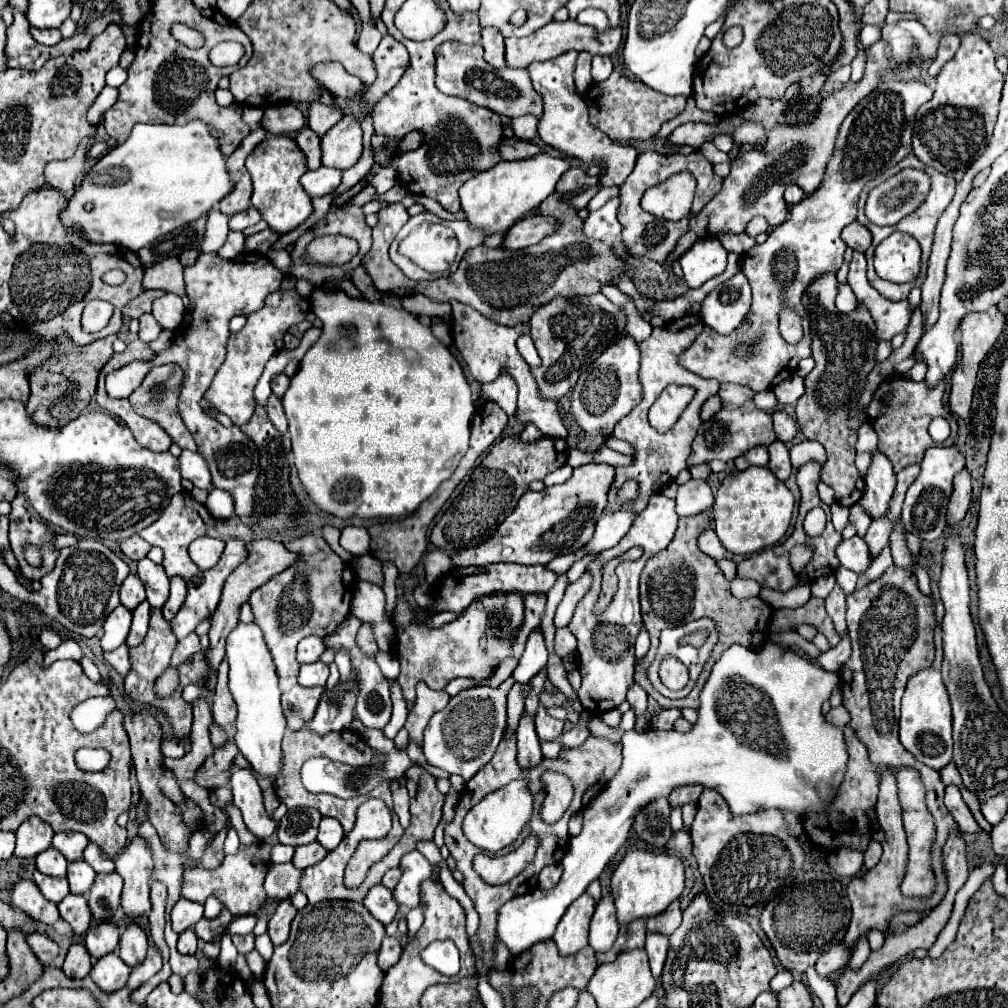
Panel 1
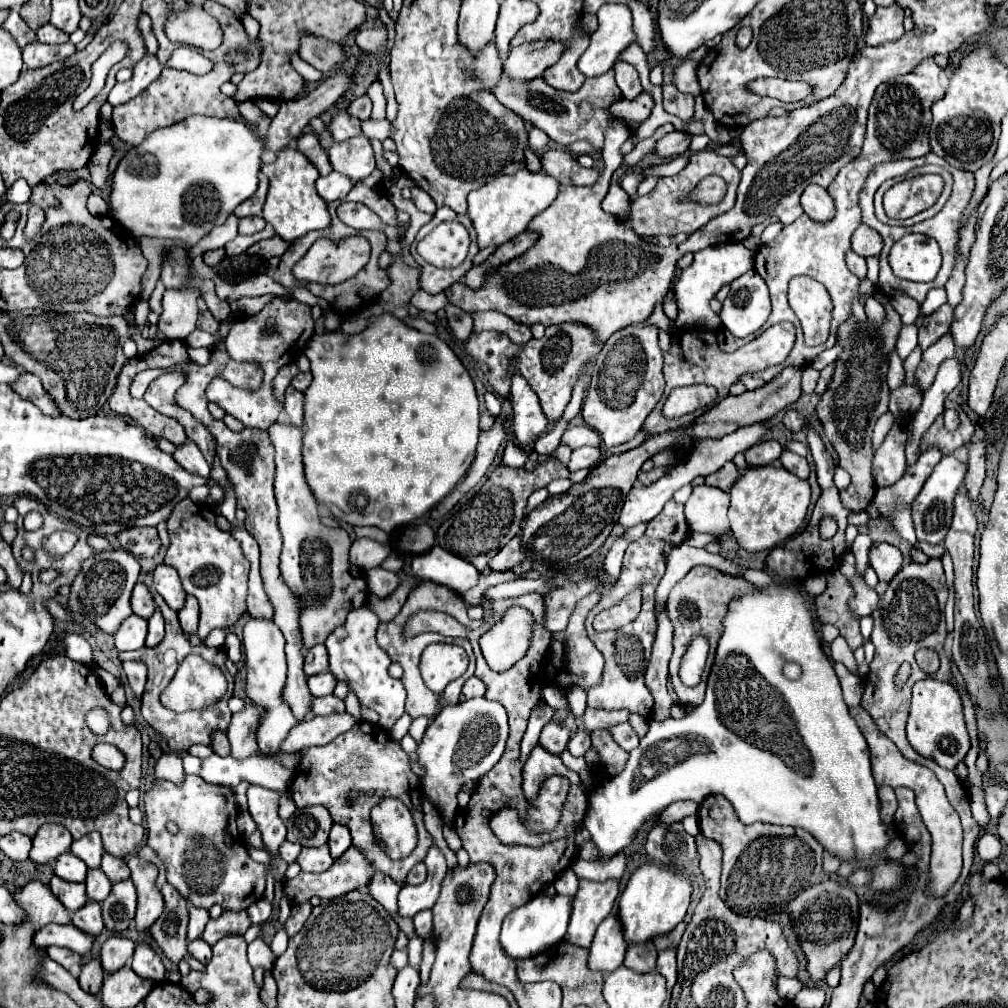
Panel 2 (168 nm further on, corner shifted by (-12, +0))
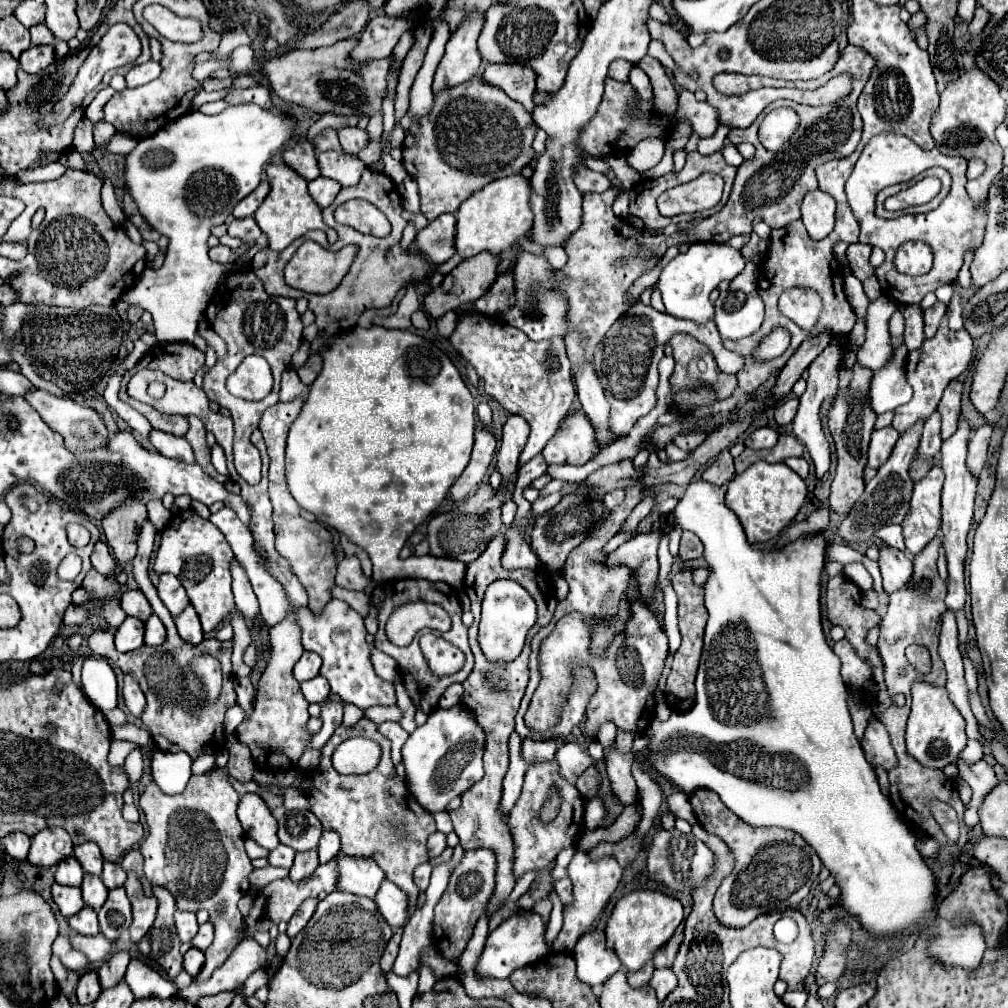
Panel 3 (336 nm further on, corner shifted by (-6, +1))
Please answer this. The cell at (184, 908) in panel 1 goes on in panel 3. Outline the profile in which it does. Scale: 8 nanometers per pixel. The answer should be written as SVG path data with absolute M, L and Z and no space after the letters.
M177 910L175 912L175 928L177 928L177 934L179 934L179 940L181 942L191 942L193 936L197 934L197 930L199 930L195 912Z

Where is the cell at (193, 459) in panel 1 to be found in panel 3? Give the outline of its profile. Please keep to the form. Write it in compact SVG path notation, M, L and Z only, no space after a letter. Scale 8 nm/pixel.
M151 430L149 432L149 442L153 444L153 448L167 456L167 458L177 458L177 460L185 460L185 462L195 462L193 458L193 450L189 446L189 442L181 436L173 436L173 434L167 434L167 432L161 432L161 430Z

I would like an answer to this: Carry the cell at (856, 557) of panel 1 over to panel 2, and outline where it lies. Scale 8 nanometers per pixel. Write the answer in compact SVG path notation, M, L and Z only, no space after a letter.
M873 543L869 551L869 565L875 569L879 581L889 583L891 577L901 569L903 565L903 555L897 547L889 543Z

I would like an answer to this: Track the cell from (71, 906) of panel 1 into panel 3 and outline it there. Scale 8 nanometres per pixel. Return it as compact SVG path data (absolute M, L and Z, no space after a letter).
M89 906L79 910L75 916L69 918L69 926L73 932L83 934L83 936L97 936L99 934L99 922L97 922L97 912Z

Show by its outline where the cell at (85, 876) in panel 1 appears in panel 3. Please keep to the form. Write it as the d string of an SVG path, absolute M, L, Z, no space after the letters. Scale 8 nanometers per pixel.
M85 874L83 884L81 884L81 892L83 892L83 900L85 900L85 904L91 906L91 908L95 908L95 910L99 910L99 908L105 904L105 900L107 900L107 892L109 892L109 890L105 888L105 884L101 882L99 876Z

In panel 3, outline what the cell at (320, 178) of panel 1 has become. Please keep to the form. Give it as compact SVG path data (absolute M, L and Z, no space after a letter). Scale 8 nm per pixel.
M323 176L309 182L309 194L321 208L327 208L335 200L339 190L341 190L341 184L337 184L335 180L323 178Z

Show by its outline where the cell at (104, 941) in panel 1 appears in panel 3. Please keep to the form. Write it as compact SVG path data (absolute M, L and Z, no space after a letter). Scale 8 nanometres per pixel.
M115 952L101 968L99 968L99 982L101 982L101 988L107 990L107 988L113 988L115 984L119 984L125 976L125 970L127 970L127 964L129 964L129 954L127 952Z

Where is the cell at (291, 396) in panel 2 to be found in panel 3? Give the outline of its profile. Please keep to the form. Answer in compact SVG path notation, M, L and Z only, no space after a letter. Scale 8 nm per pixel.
M287 368L283 372L283 382L281 382L281 400L289 402L299 394L307 394L307 386L299 380L295 368Z

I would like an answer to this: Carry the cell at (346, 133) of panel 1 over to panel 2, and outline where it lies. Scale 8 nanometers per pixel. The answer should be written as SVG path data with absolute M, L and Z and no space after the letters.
M365 133L343 143L333 143L329 149L329 161L335 171L347 175L351 181L359 181L375 169L375 153Z

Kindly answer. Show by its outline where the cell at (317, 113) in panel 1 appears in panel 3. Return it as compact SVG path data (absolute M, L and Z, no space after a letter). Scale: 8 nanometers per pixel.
M343 128L339 130L339 142L343 146L345 152L349 154L357 154L359 150L363 150L367 146L367 132L361 128Z

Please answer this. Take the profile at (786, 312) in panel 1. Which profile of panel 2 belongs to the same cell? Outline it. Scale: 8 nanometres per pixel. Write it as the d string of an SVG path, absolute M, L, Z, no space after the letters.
M795 277L789 283L789 305L801 321L805 343L823 345L829 335L831 299L827 289L811 277Z

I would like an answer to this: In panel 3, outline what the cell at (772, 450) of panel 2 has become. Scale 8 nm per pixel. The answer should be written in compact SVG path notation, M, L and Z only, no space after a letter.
M765 426L765 428L757 428L755 432L751 432L745 440L745 446L753 448L753 450L773 448L777 444L777 438L779 438L779 432L771 426Z

